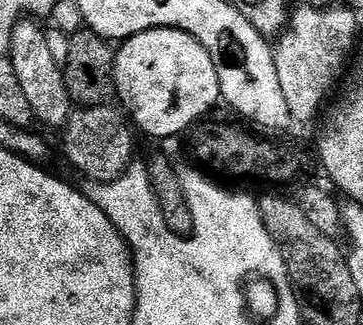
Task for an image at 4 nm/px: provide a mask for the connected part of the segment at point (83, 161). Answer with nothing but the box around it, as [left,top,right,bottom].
[61,104,136,184]

